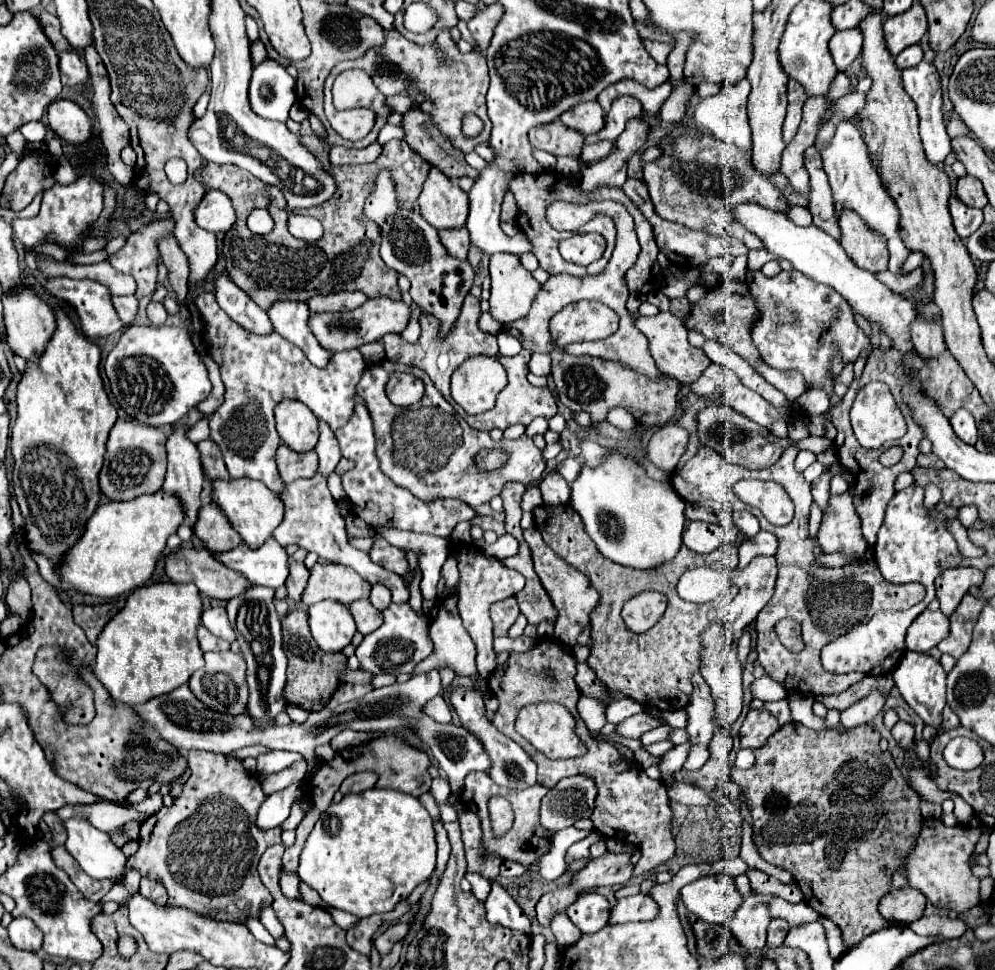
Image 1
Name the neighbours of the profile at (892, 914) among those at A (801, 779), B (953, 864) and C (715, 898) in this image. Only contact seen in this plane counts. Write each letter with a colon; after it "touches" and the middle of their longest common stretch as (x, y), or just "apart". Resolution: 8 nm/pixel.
A: touches (879, 911)
B: touches (918, 890)
C: apart

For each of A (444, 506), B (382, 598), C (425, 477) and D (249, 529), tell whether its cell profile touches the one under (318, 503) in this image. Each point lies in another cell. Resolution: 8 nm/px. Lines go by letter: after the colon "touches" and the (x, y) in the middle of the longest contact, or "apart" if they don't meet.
A: touches (338, 445)
B: touches (387, 588)
C: apart
D: touches (283, 515)

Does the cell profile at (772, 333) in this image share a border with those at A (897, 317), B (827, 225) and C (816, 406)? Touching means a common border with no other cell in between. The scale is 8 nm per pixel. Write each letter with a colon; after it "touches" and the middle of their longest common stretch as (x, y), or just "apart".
A: touches (825, 284)
B: apart
C: touches (821, 388)

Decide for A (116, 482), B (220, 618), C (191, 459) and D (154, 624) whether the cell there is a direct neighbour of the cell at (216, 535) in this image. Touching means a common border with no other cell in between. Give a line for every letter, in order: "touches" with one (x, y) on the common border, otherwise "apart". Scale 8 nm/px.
A: apart
B: apart
C: touches (197, 517)
D: apart

